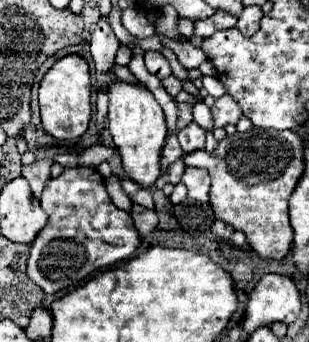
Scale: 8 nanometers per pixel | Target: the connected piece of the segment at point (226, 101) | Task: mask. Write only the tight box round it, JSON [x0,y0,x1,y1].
[212,94,242,128]

